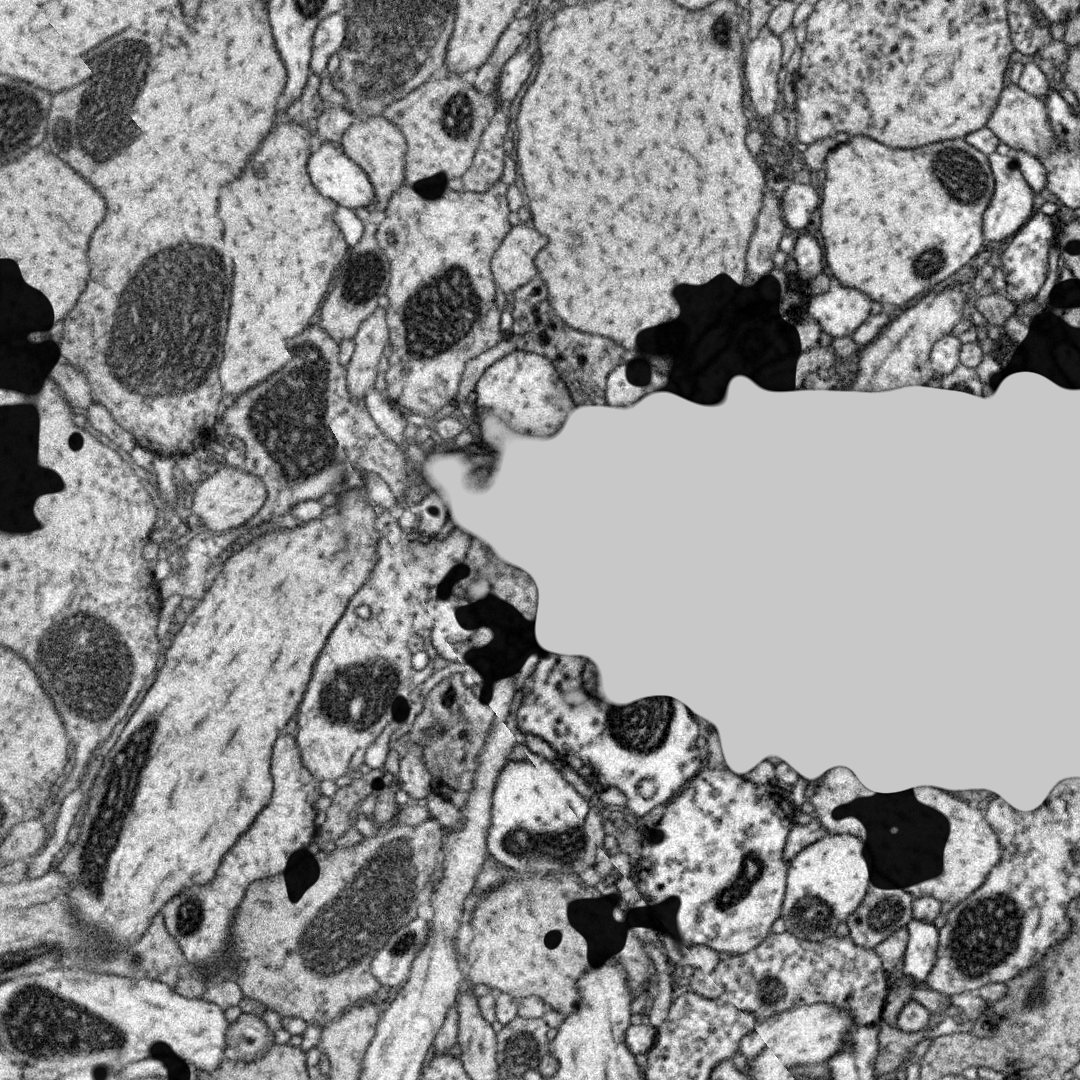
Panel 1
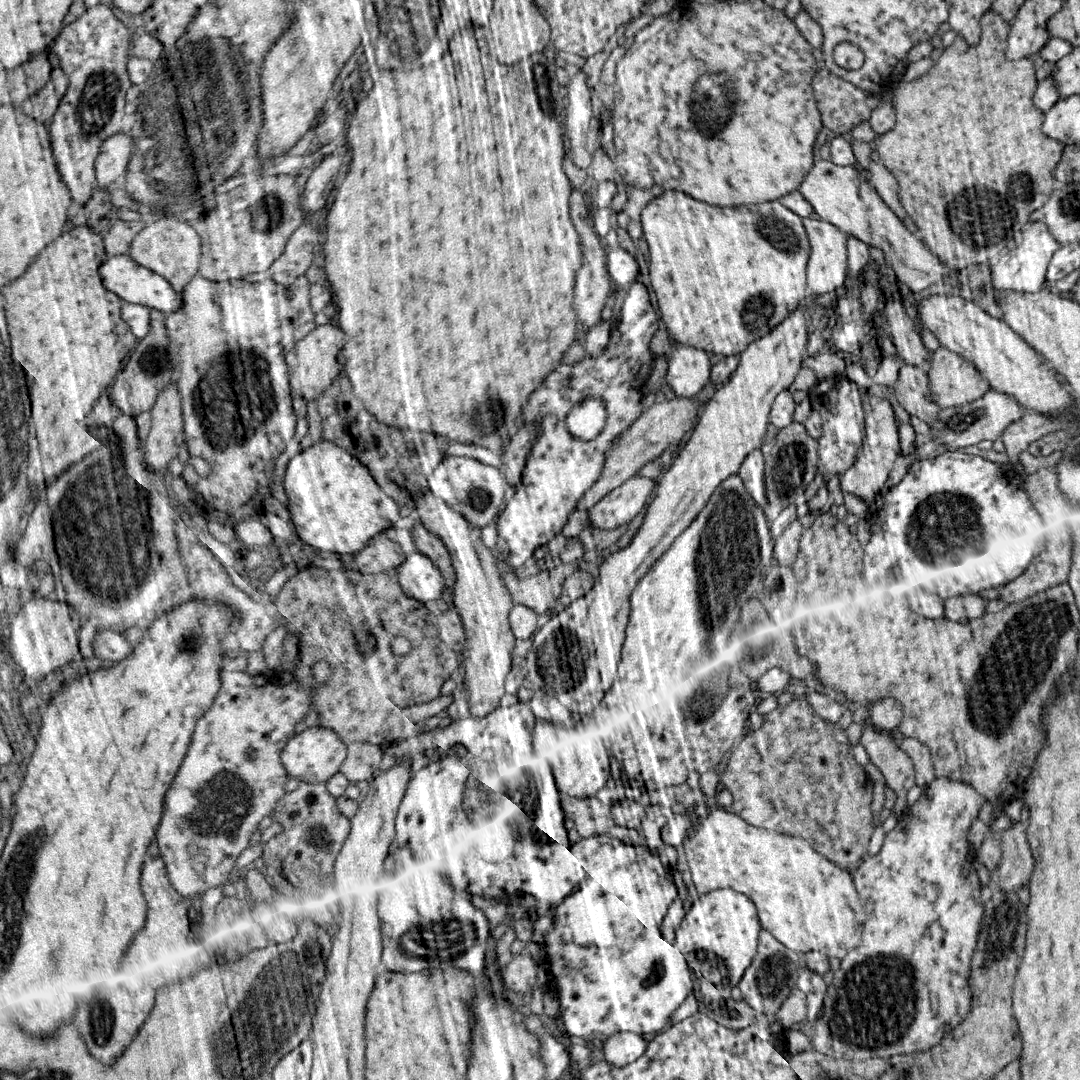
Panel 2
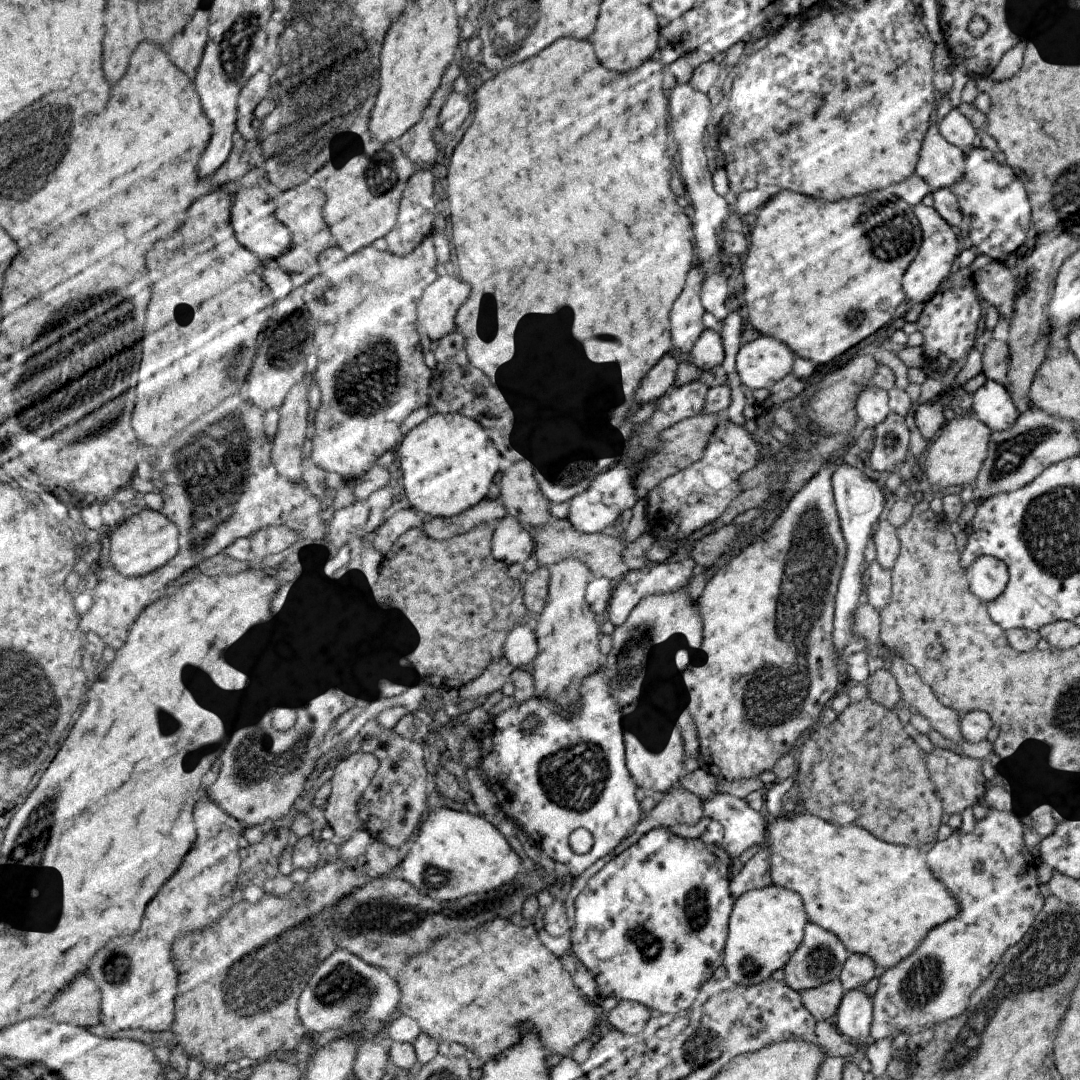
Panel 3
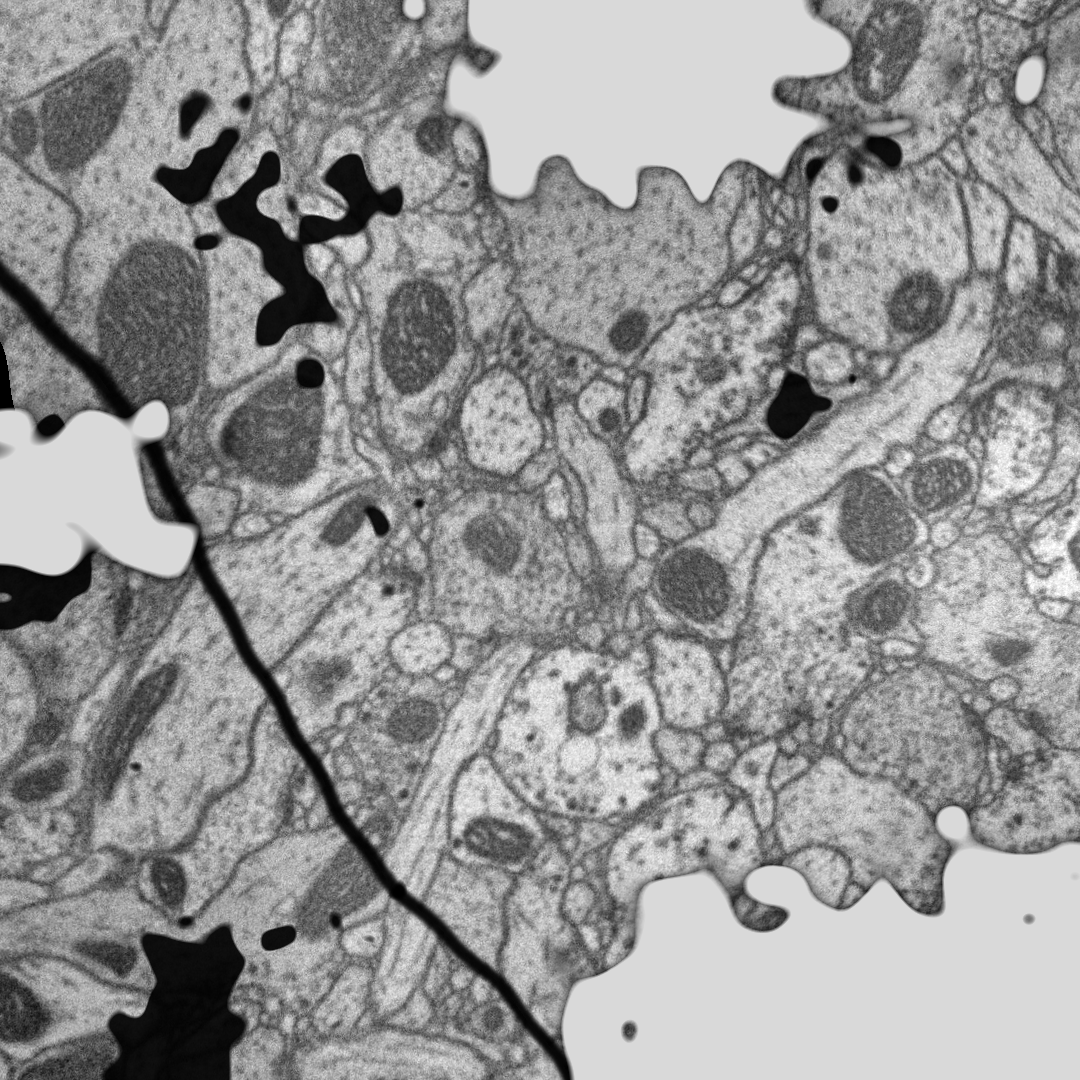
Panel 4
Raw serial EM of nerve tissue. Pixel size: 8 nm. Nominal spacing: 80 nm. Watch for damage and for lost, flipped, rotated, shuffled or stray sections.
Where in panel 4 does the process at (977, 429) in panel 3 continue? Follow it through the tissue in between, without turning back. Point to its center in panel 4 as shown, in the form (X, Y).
(1070, 443)

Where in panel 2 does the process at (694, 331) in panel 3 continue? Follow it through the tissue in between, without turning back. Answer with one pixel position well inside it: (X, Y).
(592, 287)

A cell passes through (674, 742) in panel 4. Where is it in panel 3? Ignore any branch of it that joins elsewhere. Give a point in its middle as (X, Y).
(676, 806)

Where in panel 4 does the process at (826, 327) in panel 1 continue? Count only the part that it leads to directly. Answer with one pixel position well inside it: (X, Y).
(829, 363)

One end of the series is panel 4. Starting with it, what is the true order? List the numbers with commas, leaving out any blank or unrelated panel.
4, 2, 1, 3

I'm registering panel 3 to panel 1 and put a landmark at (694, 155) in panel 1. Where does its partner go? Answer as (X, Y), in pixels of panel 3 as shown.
(622, 209)

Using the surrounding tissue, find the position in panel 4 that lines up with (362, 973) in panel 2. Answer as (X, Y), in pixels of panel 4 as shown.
(420, 864)

